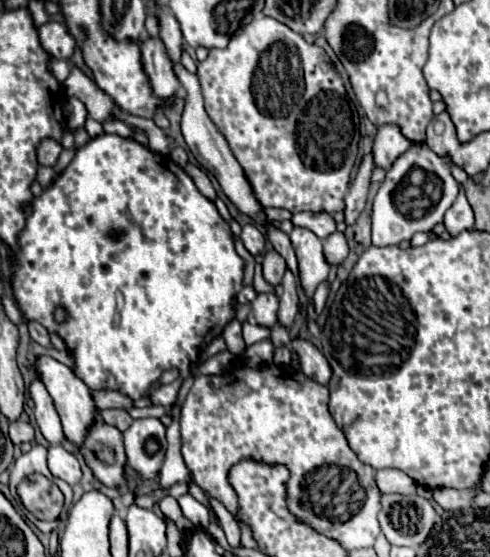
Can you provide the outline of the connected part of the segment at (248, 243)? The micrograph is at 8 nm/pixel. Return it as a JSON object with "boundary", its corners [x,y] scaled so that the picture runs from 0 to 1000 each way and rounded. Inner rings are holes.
{"boundary":[[[500,402],[488,427],[492,427],[496,442],[512,452],[512,460],[537,456],[537,449],[541,449],[541,424],[524,413],[520,402]]]}

